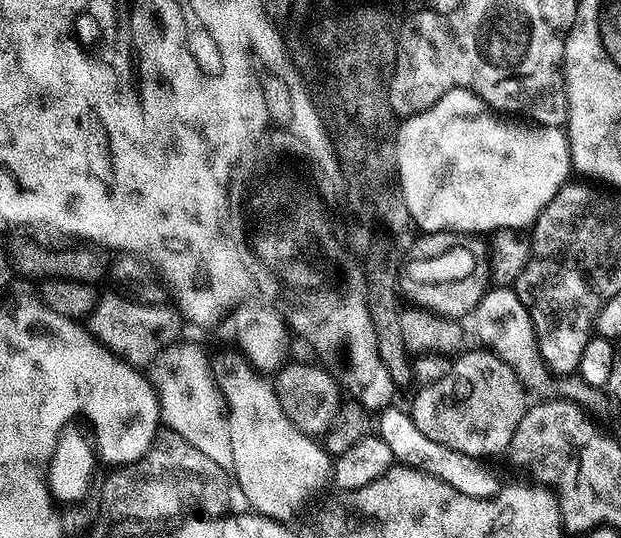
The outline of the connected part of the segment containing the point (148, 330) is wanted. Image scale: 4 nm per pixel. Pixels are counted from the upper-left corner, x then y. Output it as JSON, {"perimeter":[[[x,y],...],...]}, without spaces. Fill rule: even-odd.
{"perimeter":[[[122,293],[115,295],[100,294],[95,301],[95,307],[85,320],[85,326],[96,339],[100,339],[115,355],[120,355],[126,363],[143,369],[154,363],[156,357],[163,352],[163,348],[171,346],[180,338],[179,323],[181,316],[174,306],[160,305],[158,303],[140,303],[138,299],[132,299]]]}

